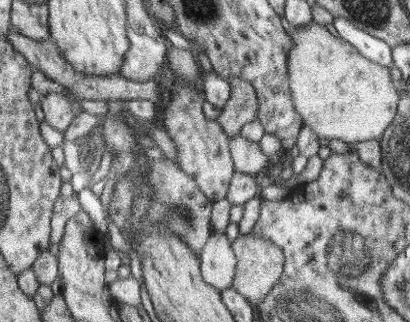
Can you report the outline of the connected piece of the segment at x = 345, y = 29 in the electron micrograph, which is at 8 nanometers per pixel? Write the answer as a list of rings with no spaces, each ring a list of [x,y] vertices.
[[[343,18],[335,19],[334,26],[339,36],[349,41],[349,44],[358,49],[364,57],[387,68],[394,65],[391,48],[384,40],[373,36],[372,33],[365,32],[364,29],[357,29],[351,21]]]

